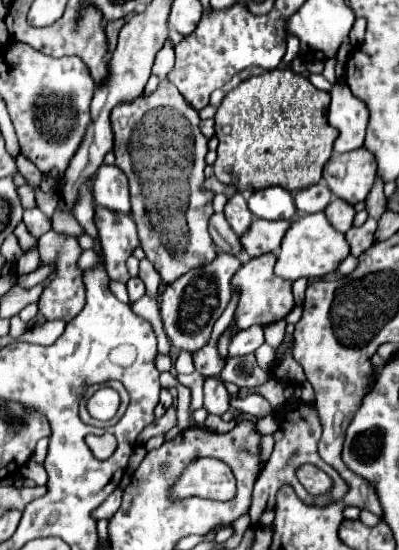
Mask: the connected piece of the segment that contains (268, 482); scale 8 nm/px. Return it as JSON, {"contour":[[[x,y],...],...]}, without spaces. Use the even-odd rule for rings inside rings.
{"contour":[[[289,401],[281,411],[277,411],[277,421],[279,421],[279,429],[283,431],[283,439],[279,439],[275,443],[275,449],[273,449],[273,455],[269,459],[269,463],[265,465],[265,469],[261,471],[257,483],[255,483],[255,489],[253,489],[253,499],[251,499],[251,509],[249,509],[249,515],[251,515],[251,523],[255,527],[267,527],[273,523],[273,507],[275,507],[275,493],[281,485],[289,483],[293,485],[295,493],[299,495],[299,499],[305,503],[305,505],[323,507],[330,503],[335,503],[339,499],[343,499],[345,491],[349,491],[347,483],[341,479],[341,475],[329,467],[325,461],[321,461],[321,457],[317,455],[317,441],[321,437],[321,419],[317,415],[317,407],[315,405],[309,405],[309,403],[303,403],[303,401]],[[305,463],[313,463],[317,465],[319,469],[323,469],[331,479],[333,479],[333,491],[329,495],[316,496],[315,501],[312,495],[309,495],[299,479],[297,479],[297,467],[305,465]]]}

